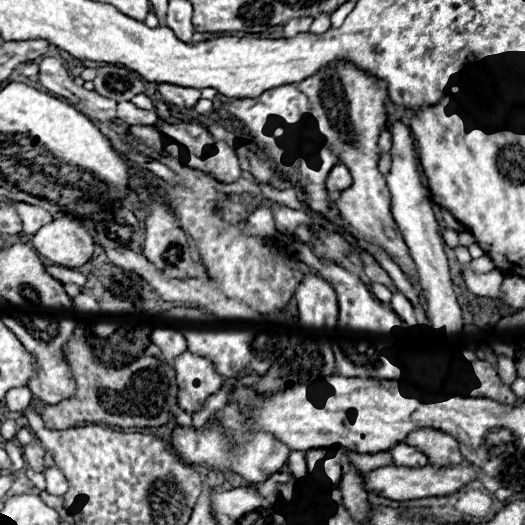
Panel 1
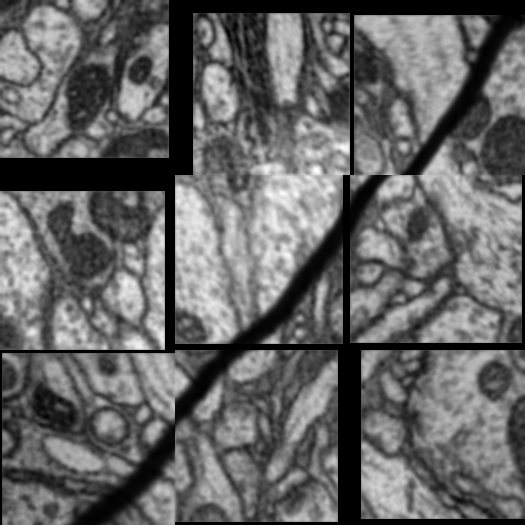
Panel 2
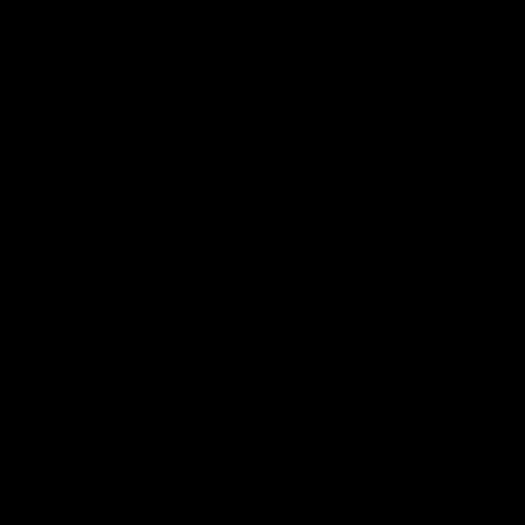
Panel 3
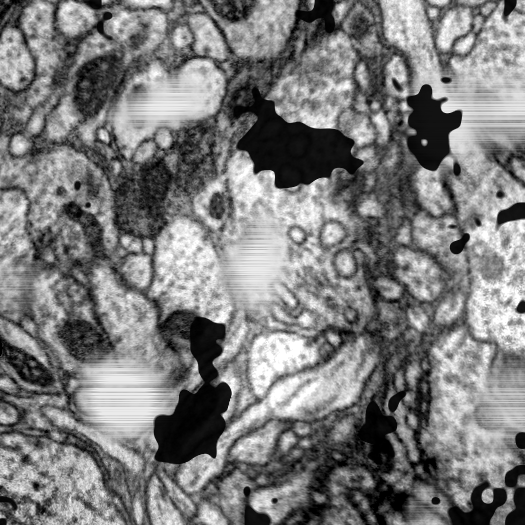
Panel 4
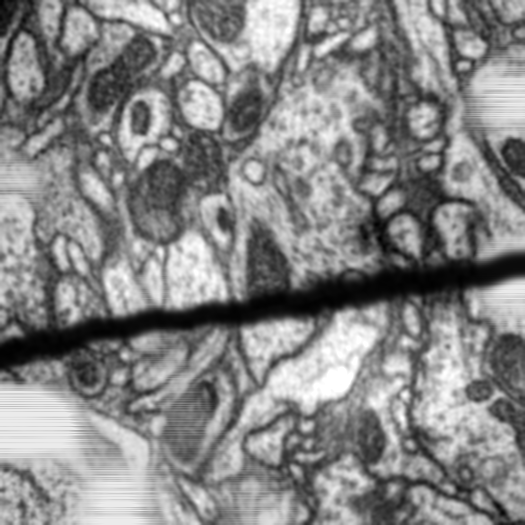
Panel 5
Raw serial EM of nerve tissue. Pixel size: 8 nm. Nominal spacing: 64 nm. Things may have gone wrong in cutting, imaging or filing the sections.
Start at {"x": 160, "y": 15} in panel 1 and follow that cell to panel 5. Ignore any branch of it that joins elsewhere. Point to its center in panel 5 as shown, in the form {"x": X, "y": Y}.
{"x": 519, "y": 53}

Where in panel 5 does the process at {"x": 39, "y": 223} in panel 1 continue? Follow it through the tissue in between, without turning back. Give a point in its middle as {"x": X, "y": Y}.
{"x": 204, "y": 64}

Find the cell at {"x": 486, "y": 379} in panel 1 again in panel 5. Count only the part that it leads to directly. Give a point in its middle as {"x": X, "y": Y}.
{"x": 247, "y": 491}

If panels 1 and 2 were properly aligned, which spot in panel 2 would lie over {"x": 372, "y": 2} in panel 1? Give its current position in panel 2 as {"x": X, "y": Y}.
{"x": 502, "y": 208}

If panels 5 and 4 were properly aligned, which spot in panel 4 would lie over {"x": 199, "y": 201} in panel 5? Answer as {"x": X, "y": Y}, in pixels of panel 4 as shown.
{"x": 192, "y": 201}

